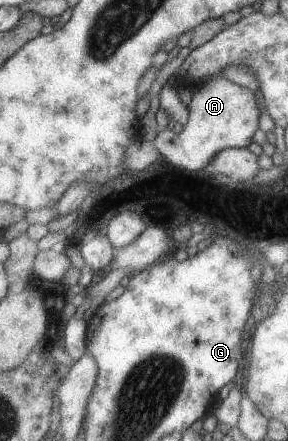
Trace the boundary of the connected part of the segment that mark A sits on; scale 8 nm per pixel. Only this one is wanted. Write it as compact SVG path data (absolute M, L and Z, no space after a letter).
M218 77L197 87L188 101L189 120L181 133L160 127L153 145L162 153L164 161L187 170L206 169L211 158L222 149L247 148L254 141L254 133L260 127L262 106L258 93Z

